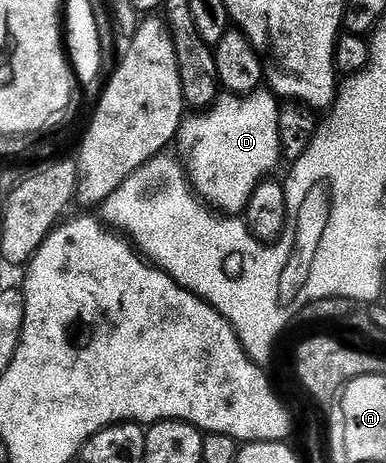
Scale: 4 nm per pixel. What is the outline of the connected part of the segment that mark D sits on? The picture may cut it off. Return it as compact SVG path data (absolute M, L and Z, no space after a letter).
M271 91L252 92L249 96L221 95L220 99L207 112L185 115L178 133L179 155L183 158L187 173L195 191L213 209L224 214L240 214L247 209L250 198L261 180L276 163L281 163L280 143L278 142L278 114L281 105Z

